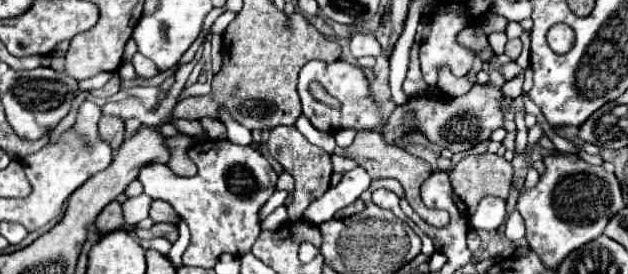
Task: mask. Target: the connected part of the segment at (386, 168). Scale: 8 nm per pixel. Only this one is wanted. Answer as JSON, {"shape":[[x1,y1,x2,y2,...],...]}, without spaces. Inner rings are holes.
{"shape":[[357,131,355,135,355,141,347,147,347,149,341,149,341,147,335,147,333,151,335,155,341,155,341,157,349,157,349,159,355,159,369,175,371,179,397,179,403,189,405,189,405,198,409,201,409,205,431,225,435,227,443,227,449,222,449,213,443,210,431,210,423,205,420,197,421,183,431,175,431,165,419,157,413,157,409,155,405,149,397,147,397,145,387,145,379,135,377,131]]}

